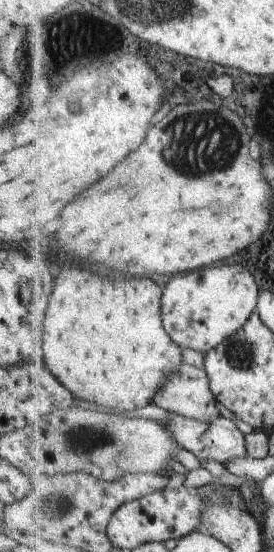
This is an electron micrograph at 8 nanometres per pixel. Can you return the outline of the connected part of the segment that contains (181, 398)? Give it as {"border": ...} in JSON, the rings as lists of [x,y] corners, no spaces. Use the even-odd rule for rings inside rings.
{"border":[[[185,363],[154,398],[154,403],[169,414],[176,412],[204,424],[220,416],[216,402],[206,370]]]}

